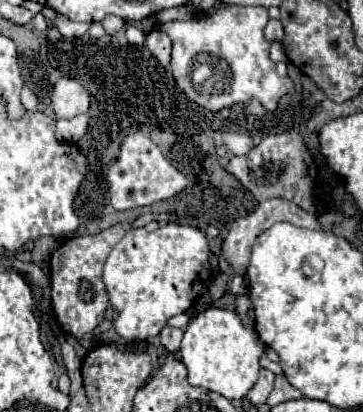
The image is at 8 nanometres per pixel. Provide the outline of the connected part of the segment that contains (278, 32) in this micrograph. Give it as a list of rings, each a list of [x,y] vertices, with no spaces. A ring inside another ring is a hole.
[[[270,20],[264,28],[264,36],[270,40],[270,42],[276,42],[276,40],[282,40],[284,36],[284,28],[280,24],[280,20]]]

